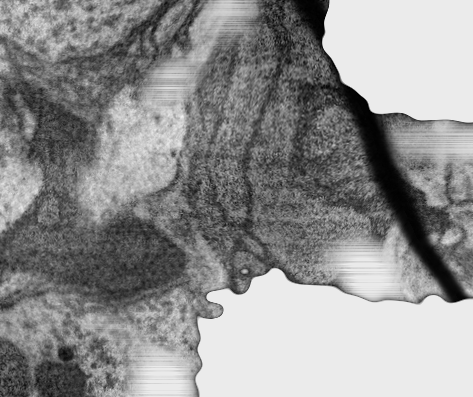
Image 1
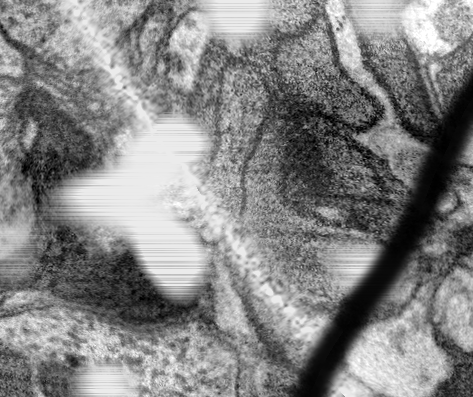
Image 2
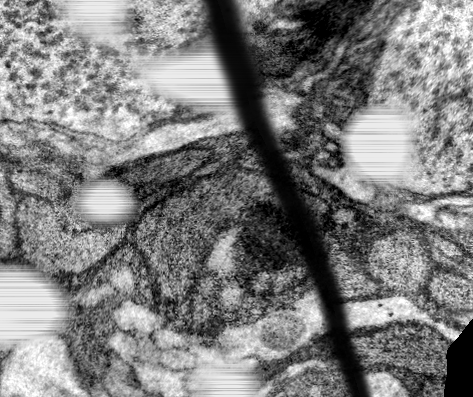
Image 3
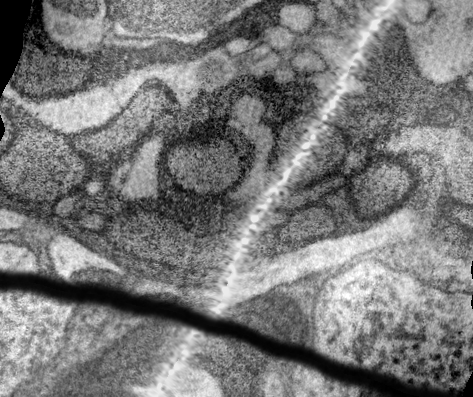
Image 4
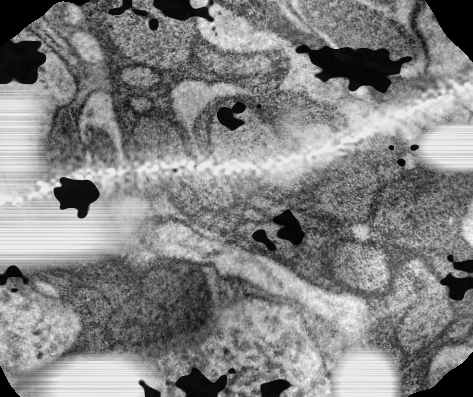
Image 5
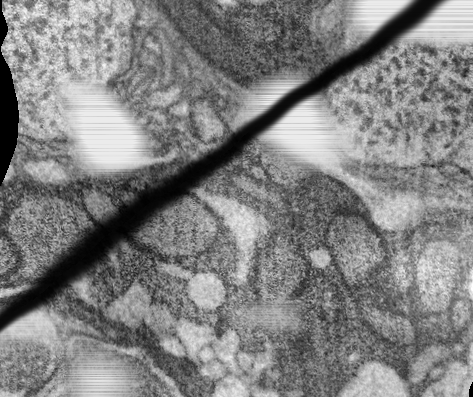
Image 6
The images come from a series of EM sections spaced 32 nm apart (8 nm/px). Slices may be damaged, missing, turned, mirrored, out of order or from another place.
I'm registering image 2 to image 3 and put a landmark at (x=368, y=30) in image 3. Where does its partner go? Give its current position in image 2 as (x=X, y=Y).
(x=62, y=84)

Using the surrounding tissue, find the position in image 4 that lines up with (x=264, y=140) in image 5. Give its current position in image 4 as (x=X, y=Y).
(x=219, y=148)

